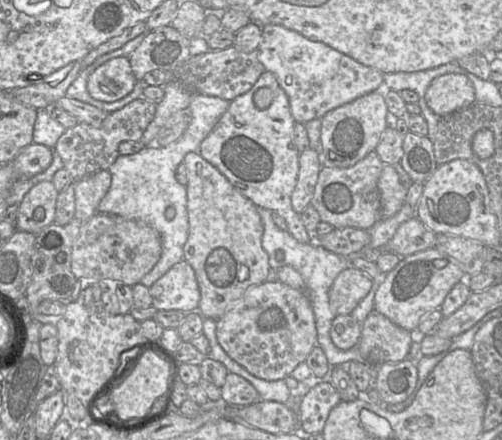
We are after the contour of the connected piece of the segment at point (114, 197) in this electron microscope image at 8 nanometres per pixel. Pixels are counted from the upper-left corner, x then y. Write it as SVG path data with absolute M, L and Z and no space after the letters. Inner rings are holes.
M192 94L188 112L191 116L189 126L183 135L169 145L144 146L131 155L119 155L108 168L111 174L111 186L98 205L97 212L115 214L121 217L141 221L156 229L162 241L162 251L154 267L141 279L140 283L150 287L173 265L184 259L184 245L189 234L187 211L187 189L176 177L176 169L189 152L198 152L202 141L211 133L221 116L228 109L230 101L203 95ZM168 207L175 209L174 218L168 220L165 212Z

